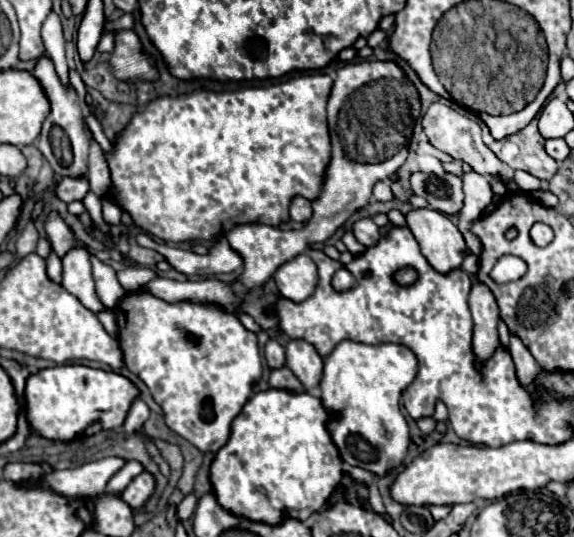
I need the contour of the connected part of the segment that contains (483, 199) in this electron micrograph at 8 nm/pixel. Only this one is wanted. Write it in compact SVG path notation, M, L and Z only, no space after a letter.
M475 171L463 175L463 191L465 191L465 207L459 213L458 228L462 233L466 245L472 254L479 256L482 244L477 236L470 232L471 221L481 215L481 211L491 203L493 189L489 177L483 177Z

